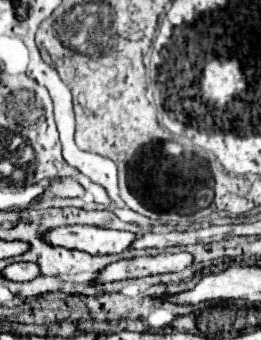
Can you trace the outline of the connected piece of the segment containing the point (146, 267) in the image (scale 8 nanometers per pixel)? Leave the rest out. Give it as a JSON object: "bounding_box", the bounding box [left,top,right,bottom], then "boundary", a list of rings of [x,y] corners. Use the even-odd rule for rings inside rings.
{"bounding_box":[93,252,193,284],"boundary":[[[187,252],[179,254],[159,254],[159,256],[147,256],[147,258],[129,258],[119,260],[115,264],[105,266],[93,284],[109,284],[115,280],[131,280],[131,278],[143,278],[153,274],[165,274],[165,272],[179,272],[191,264],[193,256]]]}

